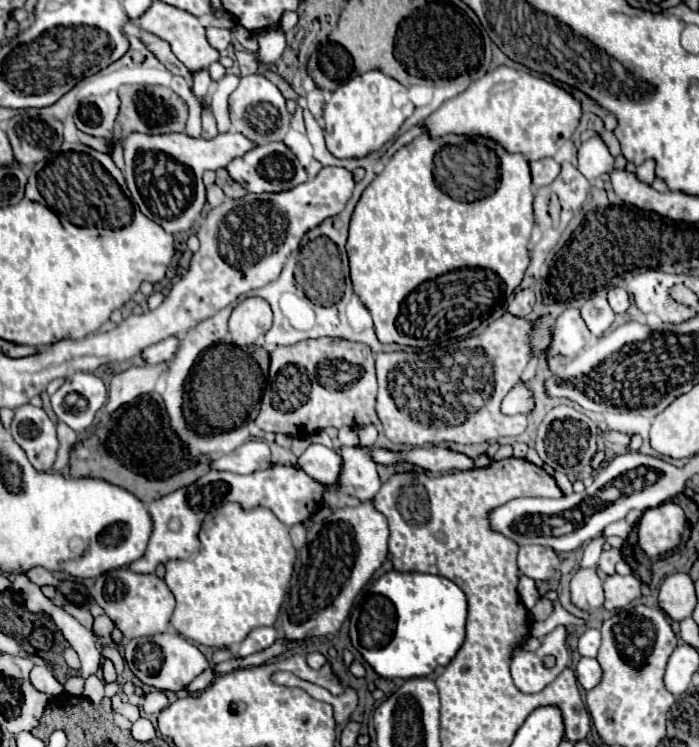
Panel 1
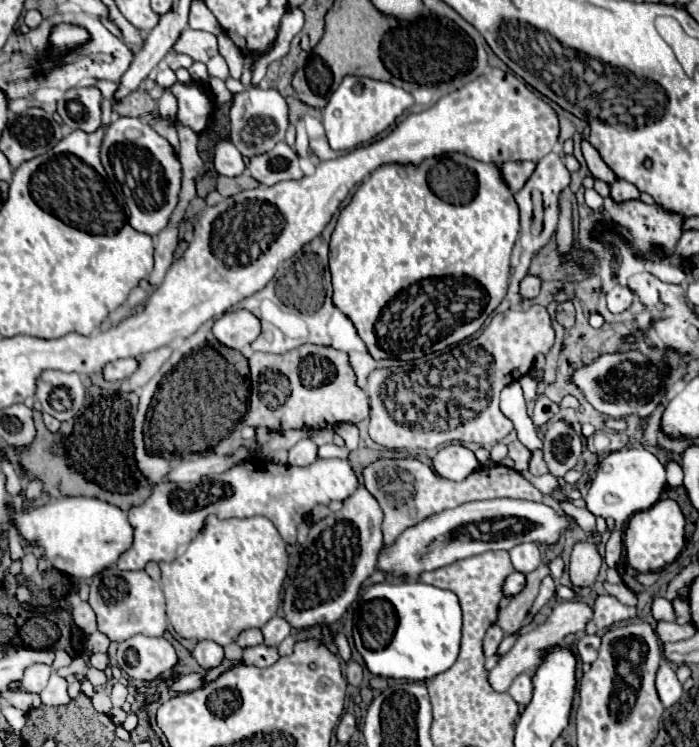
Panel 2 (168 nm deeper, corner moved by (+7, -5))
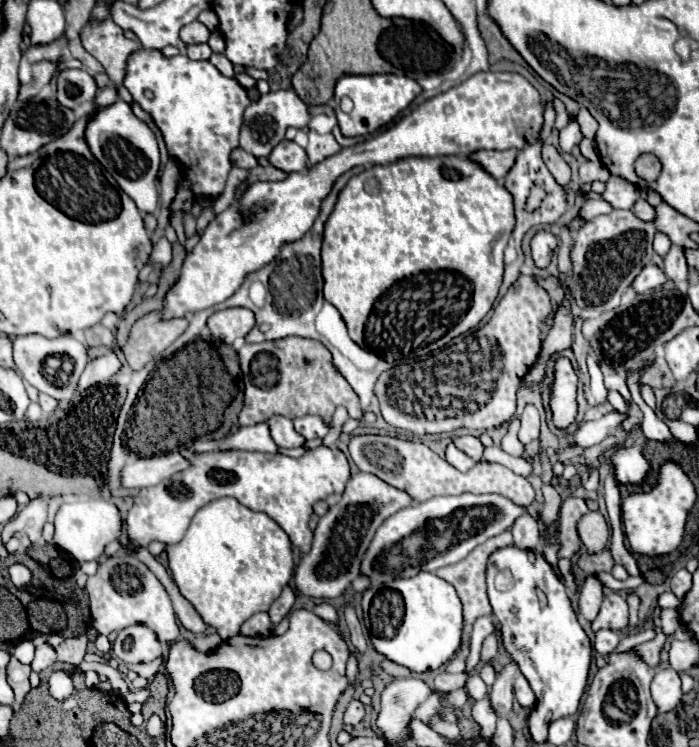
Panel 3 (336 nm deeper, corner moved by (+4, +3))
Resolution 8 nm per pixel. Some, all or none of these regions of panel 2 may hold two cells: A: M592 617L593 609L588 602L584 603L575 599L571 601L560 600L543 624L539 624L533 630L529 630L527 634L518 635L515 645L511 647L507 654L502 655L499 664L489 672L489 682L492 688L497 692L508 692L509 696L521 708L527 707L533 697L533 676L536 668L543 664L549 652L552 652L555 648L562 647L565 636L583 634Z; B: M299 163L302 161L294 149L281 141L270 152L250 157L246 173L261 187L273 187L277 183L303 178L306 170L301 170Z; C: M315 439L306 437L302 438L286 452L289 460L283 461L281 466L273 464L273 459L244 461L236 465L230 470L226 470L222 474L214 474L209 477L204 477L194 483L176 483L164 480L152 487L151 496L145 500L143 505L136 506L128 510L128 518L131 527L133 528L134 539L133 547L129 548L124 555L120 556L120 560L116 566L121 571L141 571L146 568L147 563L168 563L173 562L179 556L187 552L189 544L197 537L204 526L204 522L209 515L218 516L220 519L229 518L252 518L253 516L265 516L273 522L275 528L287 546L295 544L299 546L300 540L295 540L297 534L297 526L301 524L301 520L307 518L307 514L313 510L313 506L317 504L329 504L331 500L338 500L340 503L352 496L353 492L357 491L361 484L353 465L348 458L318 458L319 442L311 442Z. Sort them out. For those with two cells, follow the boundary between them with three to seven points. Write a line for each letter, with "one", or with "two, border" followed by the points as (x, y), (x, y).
A: two, border (533, 673), (530, 670), (519, 673), (510, 683), (508, 691)
B: one
C: two, border (318, 459), (307, 466), (290, 465), (286, 461)

